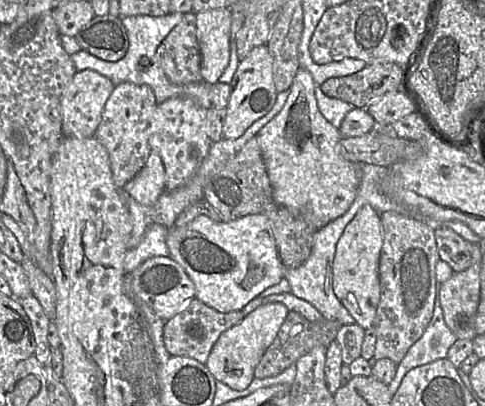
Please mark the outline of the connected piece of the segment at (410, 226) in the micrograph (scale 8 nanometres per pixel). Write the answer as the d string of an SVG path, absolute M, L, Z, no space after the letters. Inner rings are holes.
M387 211L380 214L380 220L383 232L383 245L379 260L380 302L374 321L376 346L373 361L386 358L398 365L410 347L423 335L431 321L438 290L435 266L440 257L434 230L426 224L405 217L395 211Z

